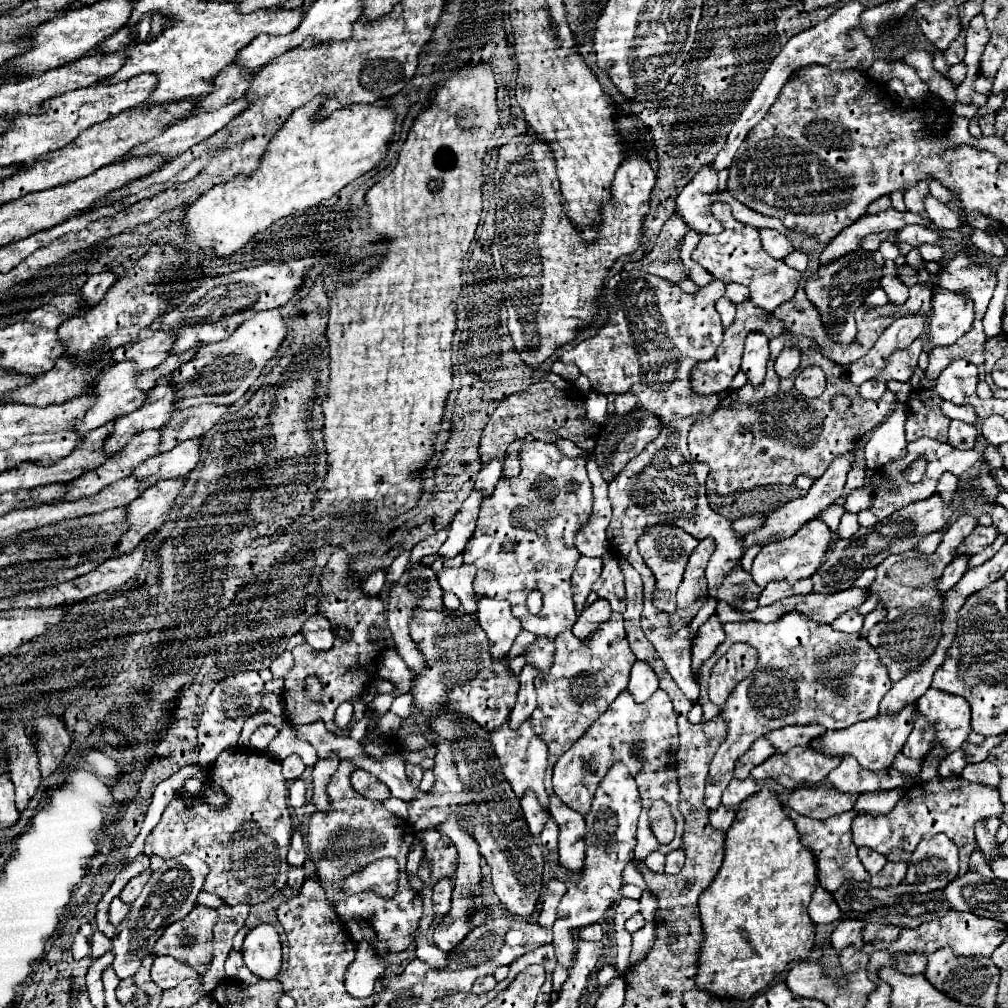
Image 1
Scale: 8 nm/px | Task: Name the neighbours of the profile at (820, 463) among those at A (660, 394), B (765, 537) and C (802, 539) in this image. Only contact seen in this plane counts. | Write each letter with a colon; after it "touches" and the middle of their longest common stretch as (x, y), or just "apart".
A: touches (712, 414)
B: touches (833, 461)
C: apart

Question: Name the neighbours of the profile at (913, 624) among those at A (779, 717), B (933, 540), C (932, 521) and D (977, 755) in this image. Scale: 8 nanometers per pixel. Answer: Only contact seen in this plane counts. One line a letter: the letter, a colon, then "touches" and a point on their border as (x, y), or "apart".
A: touches (879, 659)
B: touches (935, 549)
C: touches (894, 554)
D: apart

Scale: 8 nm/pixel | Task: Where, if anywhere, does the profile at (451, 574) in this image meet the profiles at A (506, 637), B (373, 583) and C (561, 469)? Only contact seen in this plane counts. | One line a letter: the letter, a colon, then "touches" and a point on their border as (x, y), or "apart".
A: touches (476, 605)
B: apart
C: touches (474, 577)

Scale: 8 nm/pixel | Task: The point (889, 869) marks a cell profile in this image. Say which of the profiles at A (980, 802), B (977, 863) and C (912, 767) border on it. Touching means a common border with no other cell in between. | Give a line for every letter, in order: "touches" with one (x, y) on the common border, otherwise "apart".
A: touches (897, 861)
B: apart
C: apart

